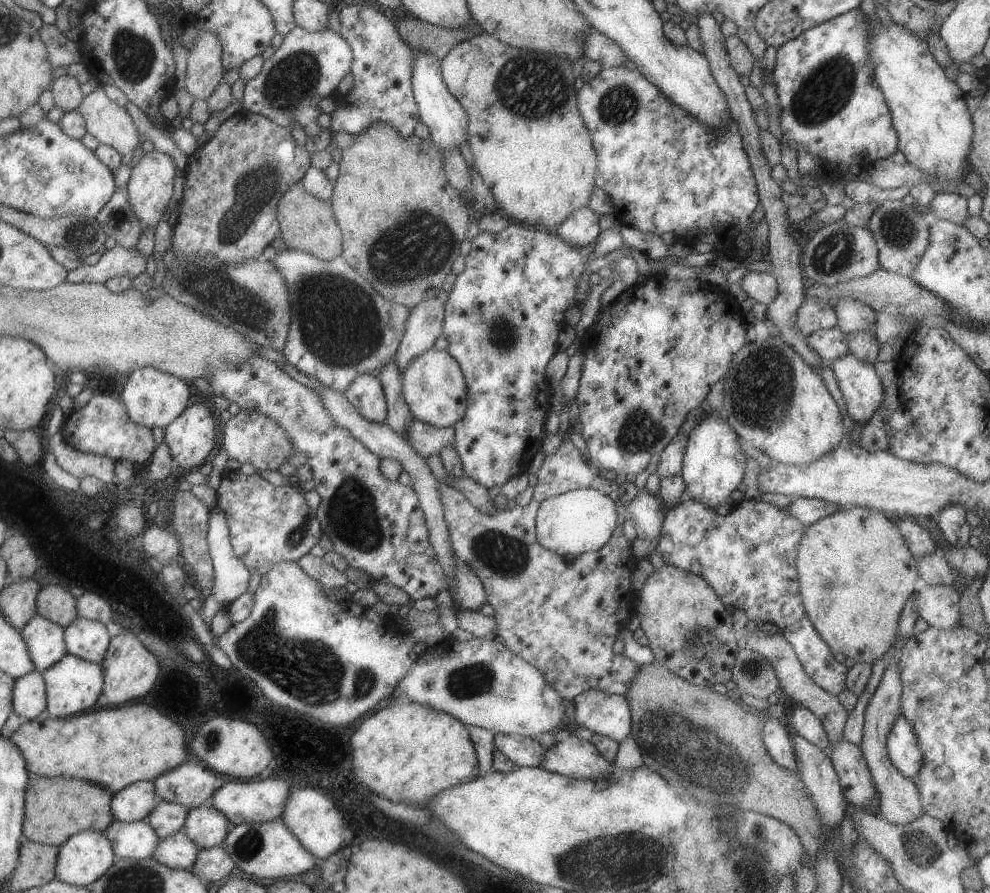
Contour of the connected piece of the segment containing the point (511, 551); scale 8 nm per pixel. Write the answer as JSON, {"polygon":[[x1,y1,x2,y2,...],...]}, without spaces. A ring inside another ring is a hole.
{"polygon":[[561,434,561,438,563,444,551,456,545,456,537,472,533,498,523,508,497,508,485,514,445,482,439,484,439,498,455,558,465,562,465,566,481,580,487,604,495,610,497,638,513,654,535,666,545,682,569,704,587,690,625,696,637,678,639,664,611,650,615,636,631,618,629,600,633,600,633,596,629,598,625,592,629,590,633,574,629,566,635,566,631,542,623,536,627,514,617,498,619,484,593,474,567,436],[583,488,593,488,615,502,617,528,597,552,587,552,577,558,561,558,537,542,535,512,543,500]]}

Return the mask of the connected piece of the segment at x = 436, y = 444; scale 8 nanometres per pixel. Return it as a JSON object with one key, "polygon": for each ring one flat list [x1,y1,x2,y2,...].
{"polygon":[[411,418,411,424,409,424,407,434,405,434,405,440,423,458,431,456,431,454,439,454,441,448,445,448,445,446,451,448,455,444,453,428,427,426,425,422,419,422,417,418]]}

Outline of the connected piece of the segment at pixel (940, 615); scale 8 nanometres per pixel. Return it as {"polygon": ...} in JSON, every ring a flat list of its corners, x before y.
{"polygon":[[923,580,915,582,915,592,911,594,917,616,921,616,929,628,953,630,959,626,961,594,955,586,931,586]]}

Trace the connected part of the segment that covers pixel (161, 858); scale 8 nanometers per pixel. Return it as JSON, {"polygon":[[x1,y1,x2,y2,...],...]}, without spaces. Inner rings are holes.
{"polygon":[[175,832,169,838,159,840,153,850,153,858,173,870,189,870,197,860,199,848,185,836,185,832]]}

